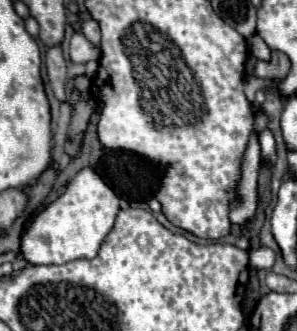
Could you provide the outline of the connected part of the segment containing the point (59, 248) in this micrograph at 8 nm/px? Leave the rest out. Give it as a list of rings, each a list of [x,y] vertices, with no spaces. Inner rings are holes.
[[[84,168],[68,184],[66,192],[42,210],[22,238],[20,250],[30,264],[66,264],[78,258],[94,258],[118,214],[118,196],[92,170]]]

